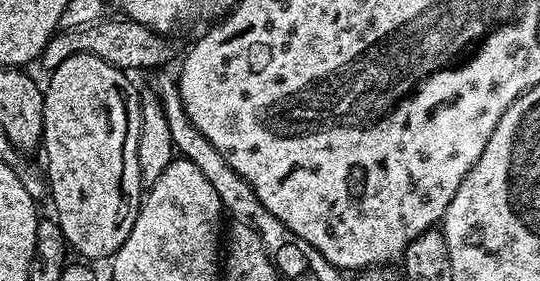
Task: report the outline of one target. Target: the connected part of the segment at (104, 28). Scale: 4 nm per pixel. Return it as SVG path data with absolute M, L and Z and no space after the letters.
M117 19L93 20L55 32L42 50L40 64L43 64L46 70L53 70L56 66L60 66L60 62L72 58L78 52L86 52L90 56L96 56L114 68L121 68L125 72L144 68L158 70L168 66L166 64L173 58L174 48L167 41L169 39L165 35L154 32L134 20Z

